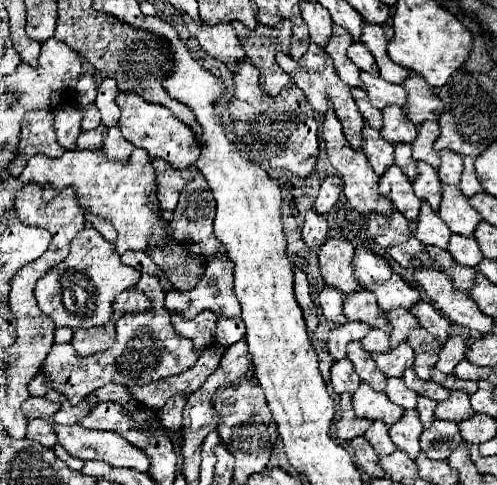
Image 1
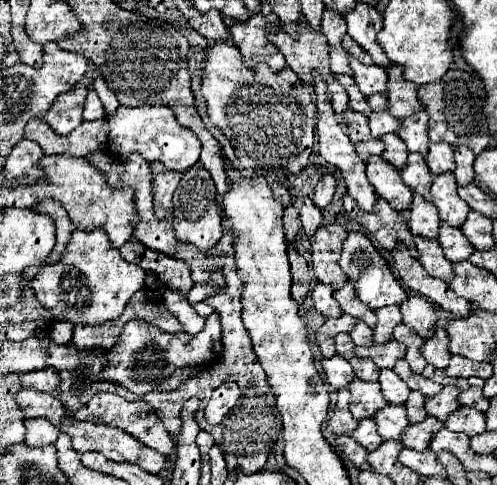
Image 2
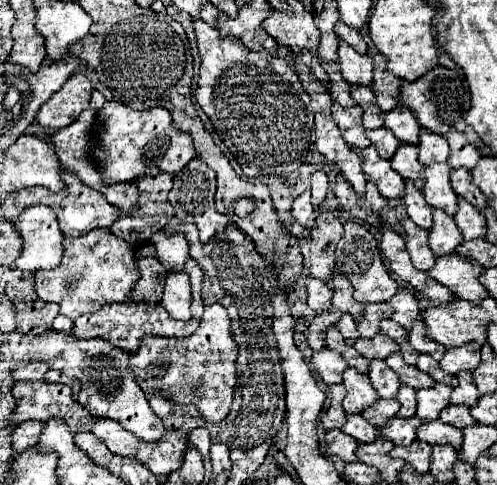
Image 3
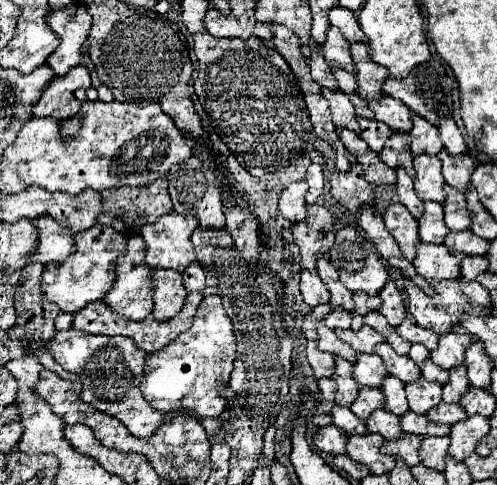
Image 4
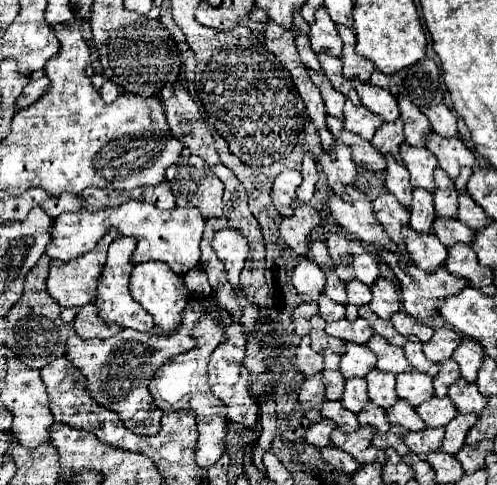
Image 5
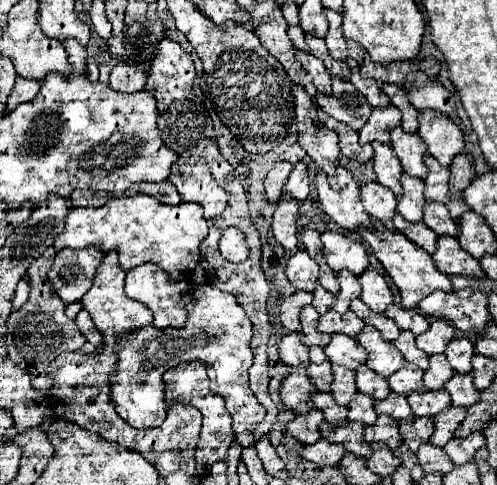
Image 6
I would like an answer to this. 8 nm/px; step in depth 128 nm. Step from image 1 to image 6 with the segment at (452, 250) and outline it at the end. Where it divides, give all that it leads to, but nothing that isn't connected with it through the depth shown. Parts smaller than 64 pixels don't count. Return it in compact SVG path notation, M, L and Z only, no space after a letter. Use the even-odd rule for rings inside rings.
M402 172L402 194L398 198L398 212L406 220L422 220L422 208L424 208L424 182L408 176Z

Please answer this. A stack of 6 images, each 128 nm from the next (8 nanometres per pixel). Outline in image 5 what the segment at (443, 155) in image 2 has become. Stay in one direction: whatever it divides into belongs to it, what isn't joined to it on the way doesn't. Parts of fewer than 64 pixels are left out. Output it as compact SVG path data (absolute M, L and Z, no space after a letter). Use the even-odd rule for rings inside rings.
M396 96L396 100L400 106L400 118L404 120L406 142L412 146L426 146L426 134L432 130L428 118L408 100L408 96Z

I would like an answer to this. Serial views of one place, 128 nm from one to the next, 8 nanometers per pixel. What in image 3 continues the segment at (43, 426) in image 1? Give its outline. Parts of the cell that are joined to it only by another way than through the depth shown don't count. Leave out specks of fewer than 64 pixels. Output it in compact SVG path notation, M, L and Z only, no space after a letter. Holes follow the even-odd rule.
M28 420L28 422L18 424L12 430L12 450L20 454L22 450L34 446L38 442L40 432L42 432L42 424L38 420Z

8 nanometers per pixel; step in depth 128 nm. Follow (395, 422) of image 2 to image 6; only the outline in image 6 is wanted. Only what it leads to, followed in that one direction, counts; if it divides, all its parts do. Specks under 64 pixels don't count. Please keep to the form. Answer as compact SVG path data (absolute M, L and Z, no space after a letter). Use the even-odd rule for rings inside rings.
M332 366L332 396L340 406L348 406L352 396L356 394L356 384L354 384L354 372L344 368L344 366Z

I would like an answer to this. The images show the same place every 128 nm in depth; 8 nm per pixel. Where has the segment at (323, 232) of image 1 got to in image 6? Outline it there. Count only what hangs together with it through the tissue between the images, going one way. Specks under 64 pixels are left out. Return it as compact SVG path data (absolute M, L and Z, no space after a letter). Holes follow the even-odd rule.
M282 160L282 162L276 162L276 166L268 172L268 176L264 180L264 188L266 188L266 194L268 194L270 202L278 202L282 198L284 182L286 182L288 174L292 172L292 168L294 168L294 164Z

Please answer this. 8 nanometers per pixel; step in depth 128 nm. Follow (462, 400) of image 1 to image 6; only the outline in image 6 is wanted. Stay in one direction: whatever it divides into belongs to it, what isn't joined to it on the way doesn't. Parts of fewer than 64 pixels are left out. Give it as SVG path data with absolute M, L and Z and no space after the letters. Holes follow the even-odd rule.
M408 364L400 368L398 372L394 372L392 376L388 376L388 384L390 384L390 390L404 394L404 396L416 390L424 390L422 368L416 368L416 364Z

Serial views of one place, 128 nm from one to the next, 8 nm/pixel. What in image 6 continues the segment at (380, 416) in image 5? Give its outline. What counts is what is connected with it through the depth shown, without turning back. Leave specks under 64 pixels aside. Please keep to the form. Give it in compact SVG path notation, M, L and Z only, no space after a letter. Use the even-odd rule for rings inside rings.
M356 392L356 396L348 404L348 420L362 422L362 424L374 424L376 412L374 412L372 396L364 396L362 392Z

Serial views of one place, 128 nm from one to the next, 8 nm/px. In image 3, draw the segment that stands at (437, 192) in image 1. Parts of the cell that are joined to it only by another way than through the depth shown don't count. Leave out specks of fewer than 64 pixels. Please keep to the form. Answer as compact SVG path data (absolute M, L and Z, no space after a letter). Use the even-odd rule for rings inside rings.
M402 142L400 148L396 148L396 156L392 156L390 166L406 180L422 180L422 164L418 162L418 148L414 144Z

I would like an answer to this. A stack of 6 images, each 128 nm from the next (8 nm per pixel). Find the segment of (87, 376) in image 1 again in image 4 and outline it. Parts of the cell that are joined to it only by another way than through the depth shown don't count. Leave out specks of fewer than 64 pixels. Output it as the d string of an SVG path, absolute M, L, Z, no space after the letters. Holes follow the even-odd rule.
M204 296L200 308L196 310L192 328L182 332L166 348L152 352L146 358L140 390L148 404L162 414L190 410L196 418L218 418L226 408L224 398L220 398L218 384L228 380L234 356L236 338L232 330L232 320L222 306L222 298Z

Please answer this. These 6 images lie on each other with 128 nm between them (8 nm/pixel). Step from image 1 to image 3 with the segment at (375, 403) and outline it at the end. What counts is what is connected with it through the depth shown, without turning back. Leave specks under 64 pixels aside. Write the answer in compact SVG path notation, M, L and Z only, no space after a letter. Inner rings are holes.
M350 366L344 370L344 382L342 384L346 386L346 398L342 400L342 408L346 412L358 414L378 398L378 394L374 392L374 388L368 382L368 376L356 372Z

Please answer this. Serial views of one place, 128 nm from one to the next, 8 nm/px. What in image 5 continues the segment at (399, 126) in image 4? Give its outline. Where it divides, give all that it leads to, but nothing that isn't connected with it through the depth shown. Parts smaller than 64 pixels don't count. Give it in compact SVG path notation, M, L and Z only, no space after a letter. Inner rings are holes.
M356 80L356 92L360 96L360 102L368 110L372 110L374 114L378 114L382 120L392 122L392 120L396 120L400 116L396 96L392 96L390 92L384 92L384 88L376 88L376 86L370 86L370 84L364 84L364 82ZM362 86L366 86L368 90L362 90Z

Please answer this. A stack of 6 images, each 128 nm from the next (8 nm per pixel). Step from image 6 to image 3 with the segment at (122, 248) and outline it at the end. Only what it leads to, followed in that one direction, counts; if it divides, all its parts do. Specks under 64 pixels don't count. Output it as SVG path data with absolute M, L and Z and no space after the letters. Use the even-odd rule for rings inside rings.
M32 206L14 220L16 230L22 234L24 244L20 256L12 268L36 272L42 268L56 268L64 254L64 234L58 228L58 220L48 206ZM164 230L156 232L150 244L156 248L156 258L168 272L184 270L190 254L188 254L188 242L182 232L174 232L174 234L168 234Z

